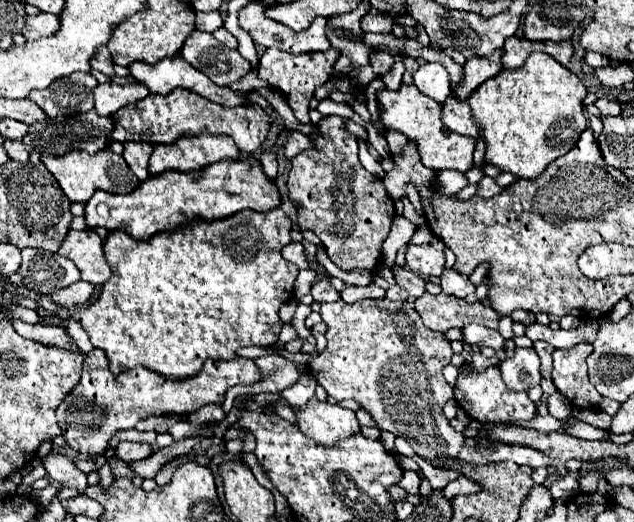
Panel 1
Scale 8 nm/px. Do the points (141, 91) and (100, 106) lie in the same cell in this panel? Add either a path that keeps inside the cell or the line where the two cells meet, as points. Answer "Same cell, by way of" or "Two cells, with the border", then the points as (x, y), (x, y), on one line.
Same cell, by way of (120, 97)

